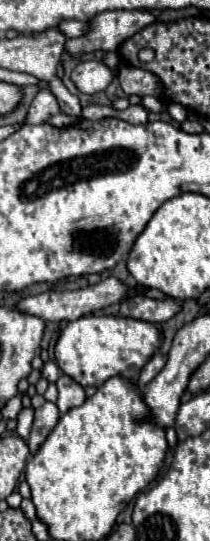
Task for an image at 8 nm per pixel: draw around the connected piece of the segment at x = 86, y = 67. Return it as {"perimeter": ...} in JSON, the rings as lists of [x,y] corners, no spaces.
{"perimeter":[[[82,61],[74,71],[72,71],[72,81],[82,93],[94,95],[98,91],[104,91],[110,81],[114,79],[114,71],[104,63],[104,61]]]}

